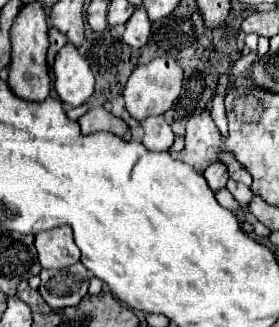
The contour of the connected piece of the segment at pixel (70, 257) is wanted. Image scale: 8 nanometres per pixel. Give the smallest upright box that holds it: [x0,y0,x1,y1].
[36,227,80,269]

